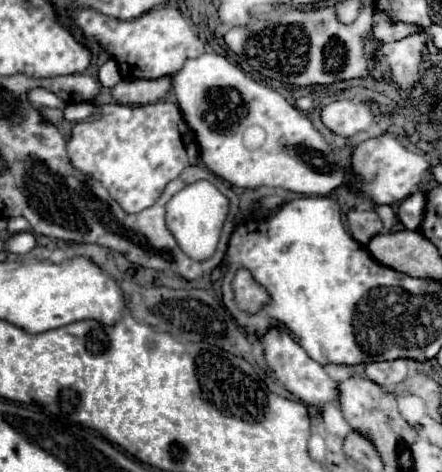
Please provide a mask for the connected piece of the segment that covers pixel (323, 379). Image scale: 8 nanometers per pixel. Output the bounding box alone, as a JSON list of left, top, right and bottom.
[260,330,340,410]

